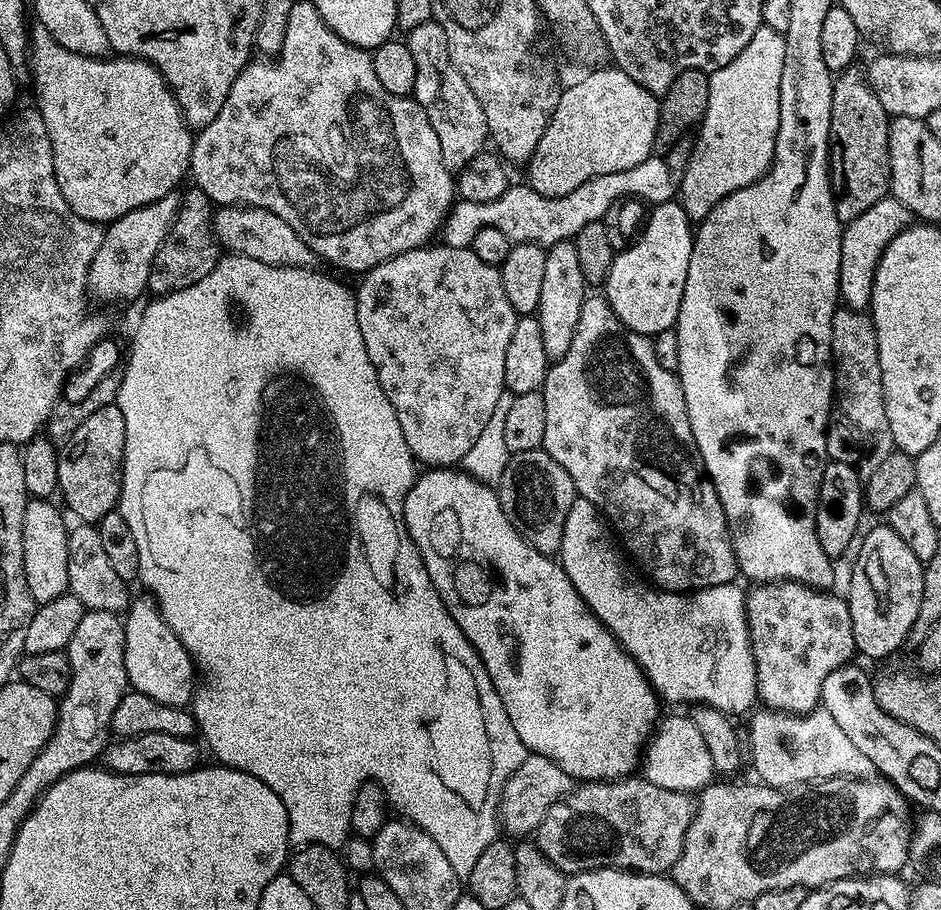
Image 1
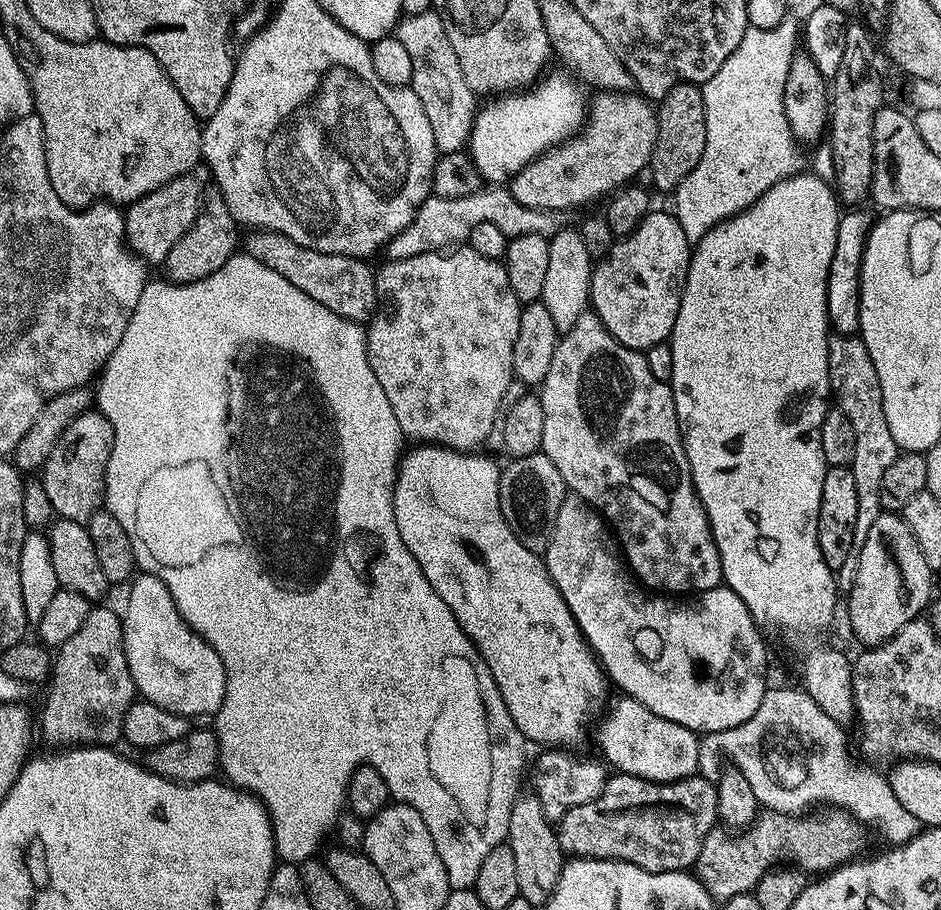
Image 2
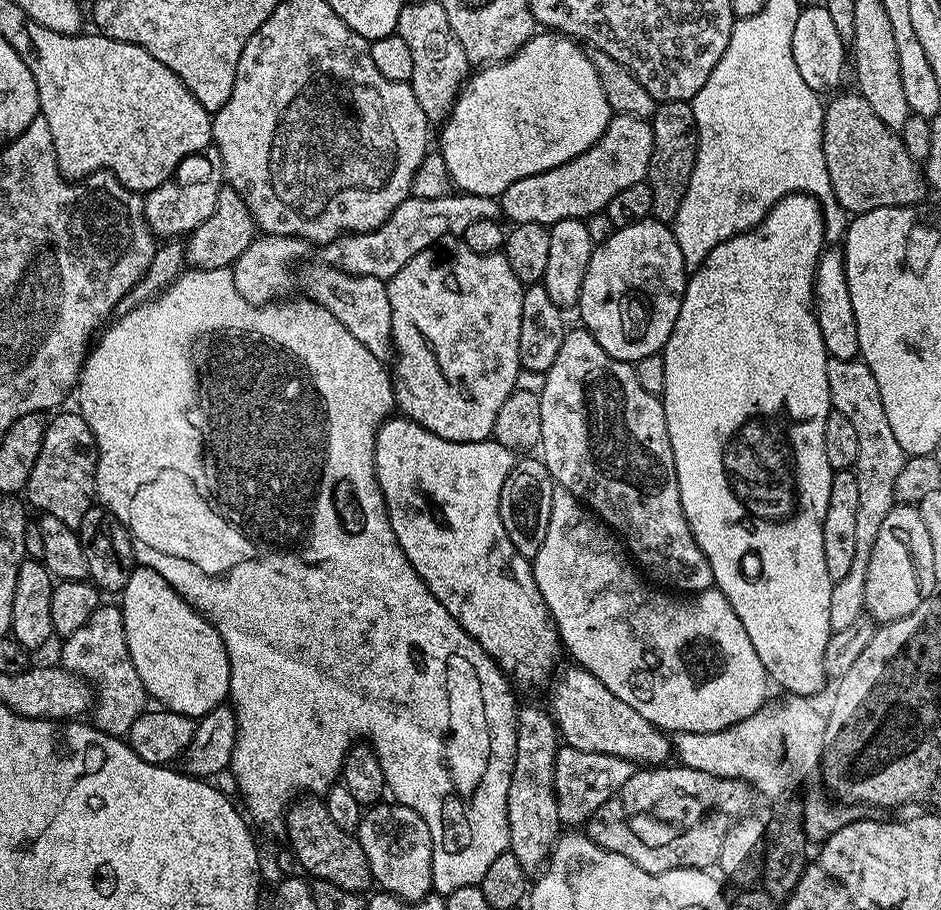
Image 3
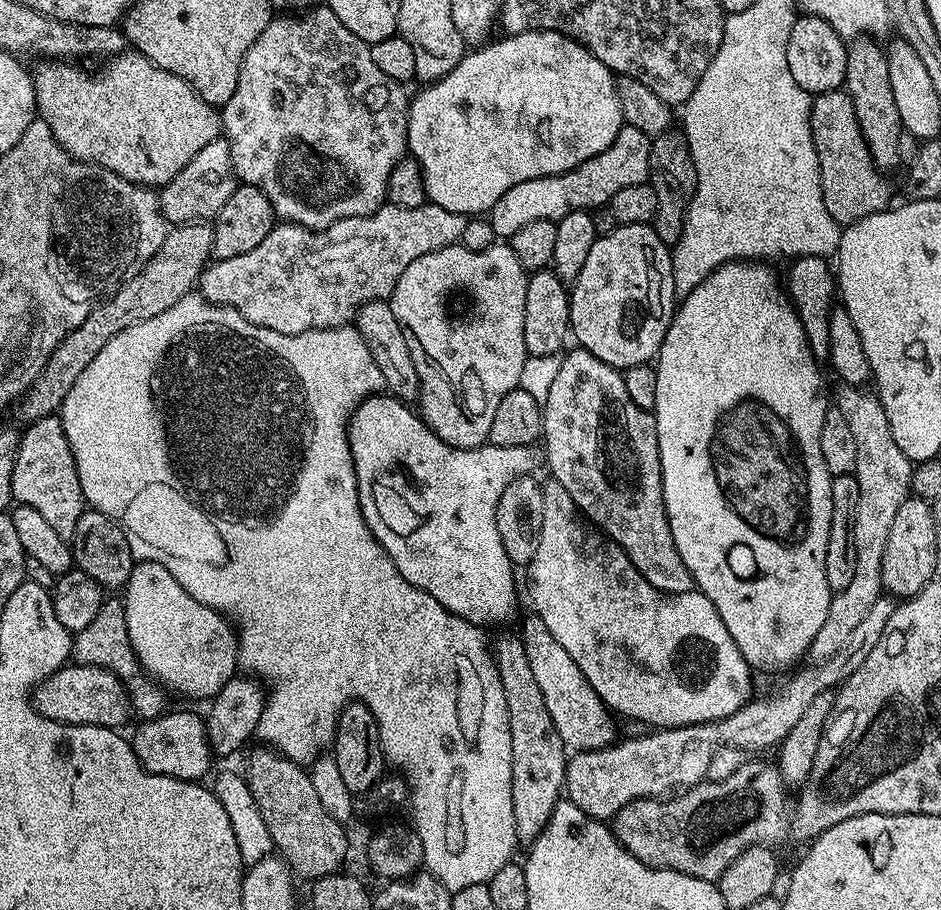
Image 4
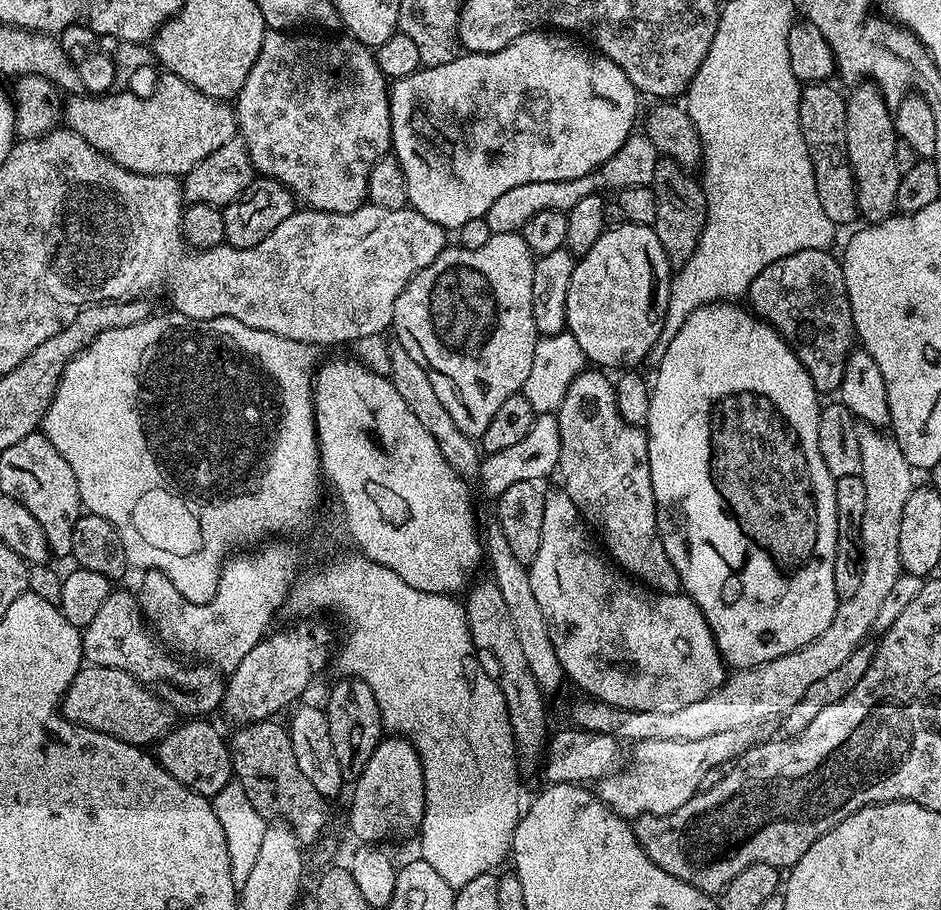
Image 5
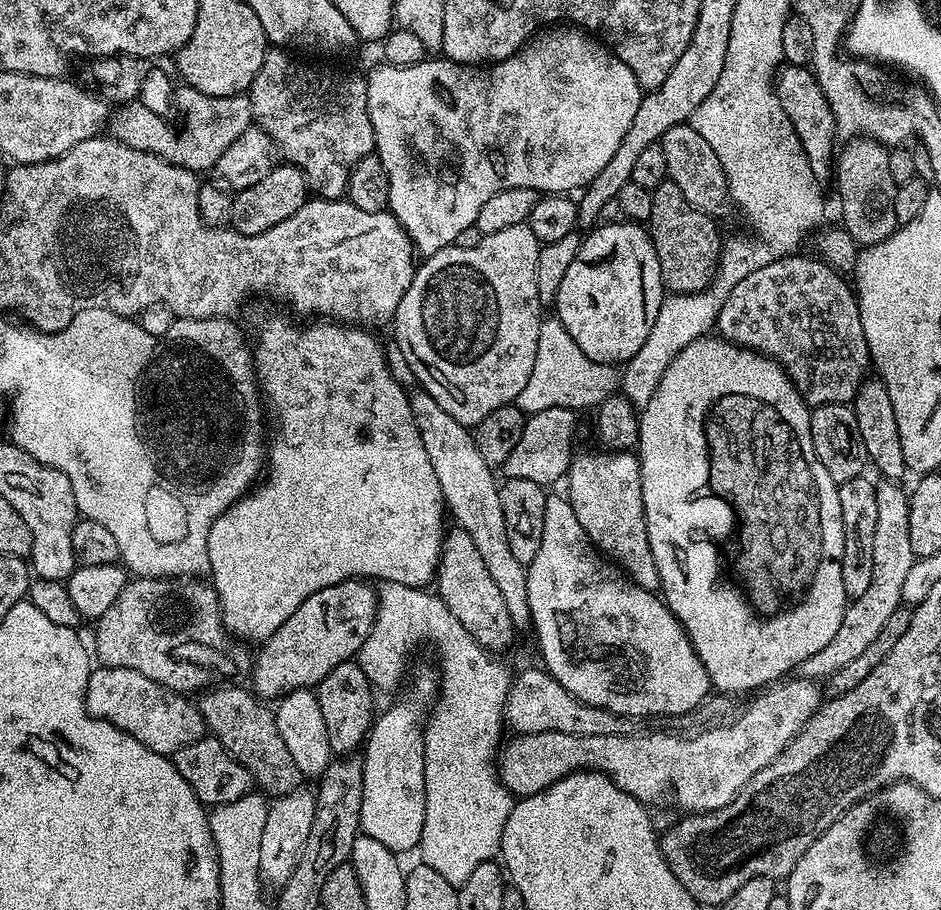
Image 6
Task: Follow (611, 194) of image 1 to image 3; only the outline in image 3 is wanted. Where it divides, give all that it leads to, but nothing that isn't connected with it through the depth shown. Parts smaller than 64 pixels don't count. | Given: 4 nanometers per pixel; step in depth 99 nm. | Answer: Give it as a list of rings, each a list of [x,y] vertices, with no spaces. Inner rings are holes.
[[[449,194],[433,200],[409,198],[390,214],[382,226],[369,232],[350,232],[339,236],[330,244],[323,245],[323,259],[333,266],[339,266],[351,276],[373,276],[382,281],[391,280],[414,254],[452,237],[463,237],[466,226],[473,222],[495,220],[501,215],[500,205],[490,196],[470,196],[467,194]]]

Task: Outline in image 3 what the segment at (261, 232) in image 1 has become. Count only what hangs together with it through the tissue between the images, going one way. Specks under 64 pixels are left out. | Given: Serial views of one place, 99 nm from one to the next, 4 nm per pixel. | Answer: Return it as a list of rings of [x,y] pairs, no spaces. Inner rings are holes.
[[[327,262],[312,264],[309,268],[299,269],[298,280],[304,283],[305,295],[315,302],[317,308],[330,310],[334,318],[374,358],[381,362],[388,362],[393,359],[394,349],[392,347],[392,311],[390,310],[390,294],[385,281],[373,276],[351,276],[348,271],[333,266]]]

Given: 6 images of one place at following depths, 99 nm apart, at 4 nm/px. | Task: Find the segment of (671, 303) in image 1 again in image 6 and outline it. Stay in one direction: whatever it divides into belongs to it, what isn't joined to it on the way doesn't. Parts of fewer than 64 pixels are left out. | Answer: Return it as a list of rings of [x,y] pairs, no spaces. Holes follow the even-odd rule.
[[[636,222],[600,224],[589,232],[592,233],[581,239],[578,254],[574,254],[574,262],[570,262],[558,286],[554,316],[566,326],[566,334],[578,342],[578,350],[586,358],[599,364],[620,366],[642,350],[642,342],[646,342],[650,326],[658,318],[658,306],[664,301],[666,289],[658,270],[658,254],[654,254],[651,236]]]

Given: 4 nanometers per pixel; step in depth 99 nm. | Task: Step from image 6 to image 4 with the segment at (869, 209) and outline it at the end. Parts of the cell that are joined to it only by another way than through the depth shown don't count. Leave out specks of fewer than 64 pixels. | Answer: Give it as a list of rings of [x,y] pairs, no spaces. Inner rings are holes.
[[[857,38],[848,44],[846,58],[846,78],[844,88],[852,100],[854,114],[858,118],[858,126],[862,130],[862,138],[872,155],[877,168],[889,170],[900,164],[898,154],[898,138],[902,131],[898,109],[894,104],[893,87],[890,86],[887,54],[883,47],[876,45],[872,38]]]

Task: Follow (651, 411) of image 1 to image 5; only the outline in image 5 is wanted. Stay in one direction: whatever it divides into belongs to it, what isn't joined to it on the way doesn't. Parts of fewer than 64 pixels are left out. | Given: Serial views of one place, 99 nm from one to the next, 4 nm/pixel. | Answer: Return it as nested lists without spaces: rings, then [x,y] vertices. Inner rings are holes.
[[[582,371],[578,378],[574,378],[574,382],[570,382],[570,390],[566,390],[566,396],[562,398],[559,408],[554,413],[560,435],[558,476],[564,479],[562,490],[570,494],[574,506],[594,532],[596,527],[597,534],[604,539],[604,544],[608,547],[607,555],[629,577],[635,578],[645,589],[657,594],[679,593],[681,587],[678,570],[674,570],[674,562],[666,558],[666,550],[662,546],[662,538],[656,525],[654,488],[650,482],[648,433],[643,427],[624,421],[622,414],[618,414],[613,381],[607,380],[603,371],[592,371],[596,372]]]

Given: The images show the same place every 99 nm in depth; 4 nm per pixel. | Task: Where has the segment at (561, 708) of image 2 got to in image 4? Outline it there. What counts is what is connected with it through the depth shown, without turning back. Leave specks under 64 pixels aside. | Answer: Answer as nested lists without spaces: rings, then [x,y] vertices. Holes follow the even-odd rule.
[[[377,394],[369,396],[367,400],[356,407],[355,412],[351,413],[346,435],[352,451],[352,465],[356,471],[360,509],[364,515],[366,526],[371,530],[373,538],[380,543],[380,547],[386,550],[392,565],[398,566],[398,574],[402,574],[402,578],[407,584],[421,588],[427,596],[433,596],[436,603],[443,606],[447,612],[454,616],[460,616],[466,622],[477,626],[504,624],[516,612],[516,576],[512,573],[514,571],[513,562],[502,546],[502,534],[498,534],[496,529],[496,507],[498,506],[498,498],[502,498],[502,490],[506,490],[506,486],[510,482],[514,482],[516,477],[521,474],[535,473],[537,471],[535,468],[539,464],[541,467],[541,449],[530,444],[526,446],[494,446],[489,443],[483,445],[482,450],[455,448],[442,442],[442,438],[438,438],[438,434],[434,434],[423,419],[413,409],[412,413],[408,408],[411,407],[405,401],[391,394]]]

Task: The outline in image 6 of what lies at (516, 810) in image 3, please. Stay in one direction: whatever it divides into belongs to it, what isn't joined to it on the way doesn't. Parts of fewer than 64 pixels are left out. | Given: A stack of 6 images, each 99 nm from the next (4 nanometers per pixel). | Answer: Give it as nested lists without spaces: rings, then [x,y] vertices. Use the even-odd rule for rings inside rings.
[[[452,526],[445,531],[434,588],[440,600],[446,602],[450,614],[454,614],[454,618],[466,626],[468,635],[490,654],[504,654],[500,652],[506,651],[518,639],[516,627],[510,622],[510,614],[506,611],[506,601],[486,571],[478,549],[474,547],[474,538],[470,538],[466,530]]]

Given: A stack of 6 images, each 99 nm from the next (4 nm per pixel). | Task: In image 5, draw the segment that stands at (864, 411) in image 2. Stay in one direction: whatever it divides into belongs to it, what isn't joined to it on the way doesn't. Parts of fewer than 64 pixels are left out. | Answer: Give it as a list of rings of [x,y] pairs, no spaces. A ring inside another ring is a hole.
[[[860,424],[858,427],[858,446],[862,449],[862,466],[860,477],[866,482],[866,510],[862,514],[862,538],[860,549],[862,550],[862,583],[858,585],[858,591],[854,598],[841,600],[837,603],[834,619],[830,626],[822,630],[814,642],[786,654],[782,658],[774,658],[765,664],[759,664],[753,668],[741,668],[733,671],[725,679],[720,687],[706,698],[698,698],[698,702],[690,702],[690,706],[682,706],[682,710],[670,710],[659,712],[658,710],[642,710],[641,708],[624,707],[618,704],[605,704],[595,698],[580,698],[572,708],[571,723],[575,727],[583,728],[585,732],[597,732],[614,737],[621,742],[698,742],[698,738],[710,738],[710,734],[726,734],[727,732],[742,732],[751,729],[751,724],[760,724],[763,720],[772,720],[783,717],[784,713],[806,694],[806,690],[815,681],[820,680],[827,673],[835,670],[840,663],[846,662],[854,650],[869,639],[868,632],[873,631],[874,618],[878,618],[878,610],[882,607],[882,601],[886,599],[888,591],[893,588],[894,582],[902,574],[900,559],[898,558],[898,534],[902,527],[902,509],[906,506],[906,498],[910,498],[914,487],[914,470],[906,462],[898,442],[892,439],[887,431],[874,428],[870,424]]]

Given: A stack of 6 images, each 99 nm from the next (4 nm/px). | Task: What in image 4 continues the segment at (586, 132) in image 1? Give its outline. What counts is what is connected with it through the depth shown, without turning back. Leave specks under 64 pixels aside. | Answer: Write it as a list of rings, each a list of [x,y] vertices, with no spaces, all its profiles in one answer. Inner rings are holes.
[[[625,126],[621,128],[618,138],[609,148],[602,150],[602,154],[594,154],[594,158],[574,166],[574,170],[566,170],[562,174],[534,178],[530,182],[518,182],[518,186],[510,186],[510,190],[506,190],[506,194],[502,194],[502,198],[498,198],[498,202],[494,202],[490,213],[490,219],[497,237],[511,238],[521,226],[526,226],[530,222],[538,222],[539,220],[557,221],[566,218],[566,214],[586,212],[608,206],[618,190],[623,190],[625,186],[638,186],[648,180],[651,145],[651,139],[645,132]]]

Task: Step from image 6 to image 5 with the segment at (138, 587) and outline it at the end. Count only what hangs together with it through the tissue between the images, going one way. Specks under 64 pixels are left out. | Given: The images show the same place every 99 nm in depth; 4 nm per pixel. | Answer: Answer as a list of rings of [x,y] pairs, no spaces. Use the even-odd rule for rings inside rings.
[[[113,590],[106,602],[102,602],[98,614],[94,614],[94,619],[82,629],[80,641],[88,664],[126,670],[126,674],[142,682],[163,700],[177,717],[208,718],[224,703],[226,680],[222,673],[203,662],[189,662],[169,651],[146,623],[139,599],[133,593],[131,596],[128,592]]]

